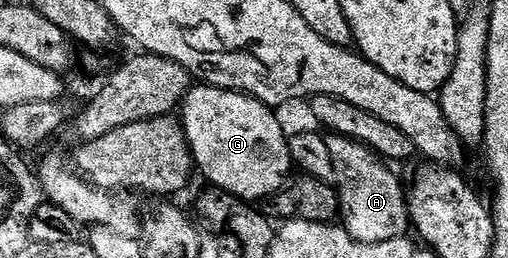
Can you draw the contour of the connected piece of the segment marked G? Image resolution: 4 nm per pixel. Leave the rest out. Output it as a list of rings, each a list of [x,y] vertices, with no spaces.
[[[191,87],[182,99],[180,119],[200,176],[202,172],[213,187],[247,202],[265,201],[279,192],[291,175],[292,161],[288,132],[282,129],[274,112],[271,105],[262,104],[244,92]]]

